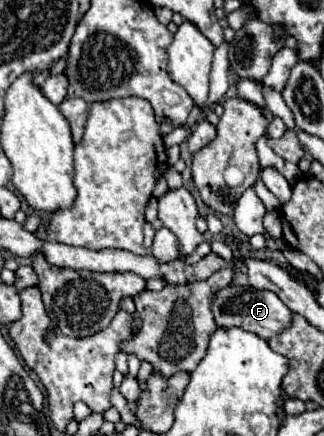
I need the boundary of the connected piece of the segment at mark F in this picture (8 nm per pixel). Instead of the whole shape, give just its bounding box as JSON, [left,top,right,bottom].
[212,286,292,340]

